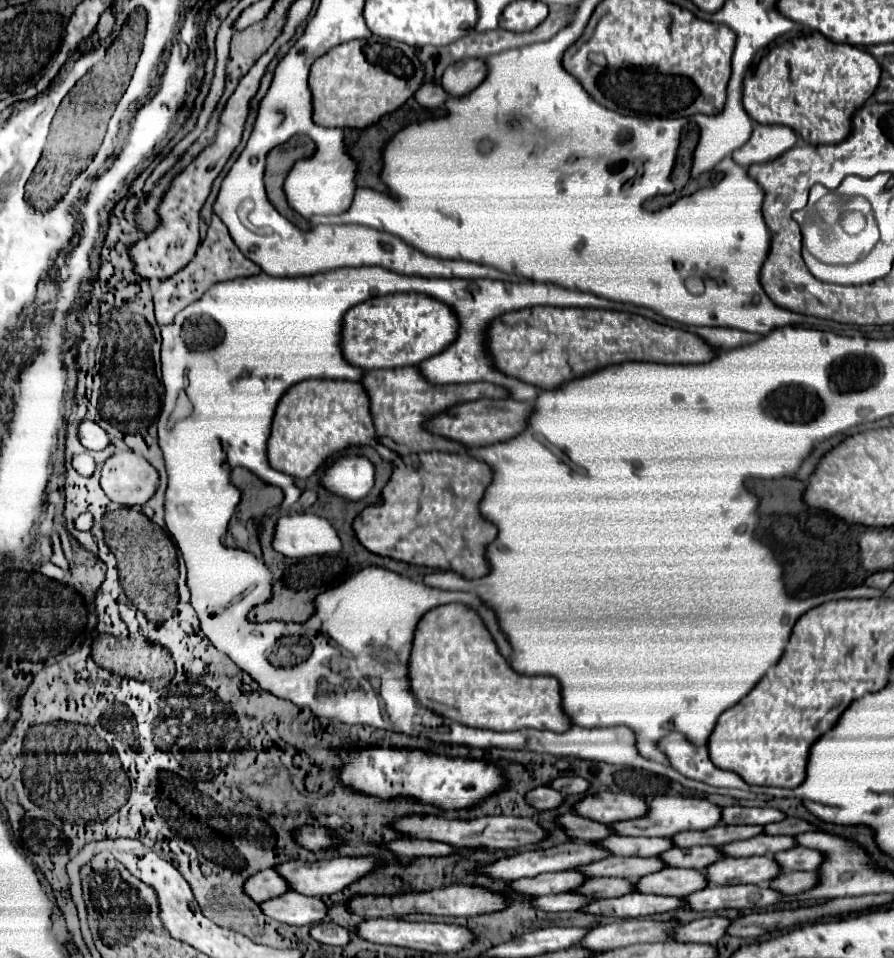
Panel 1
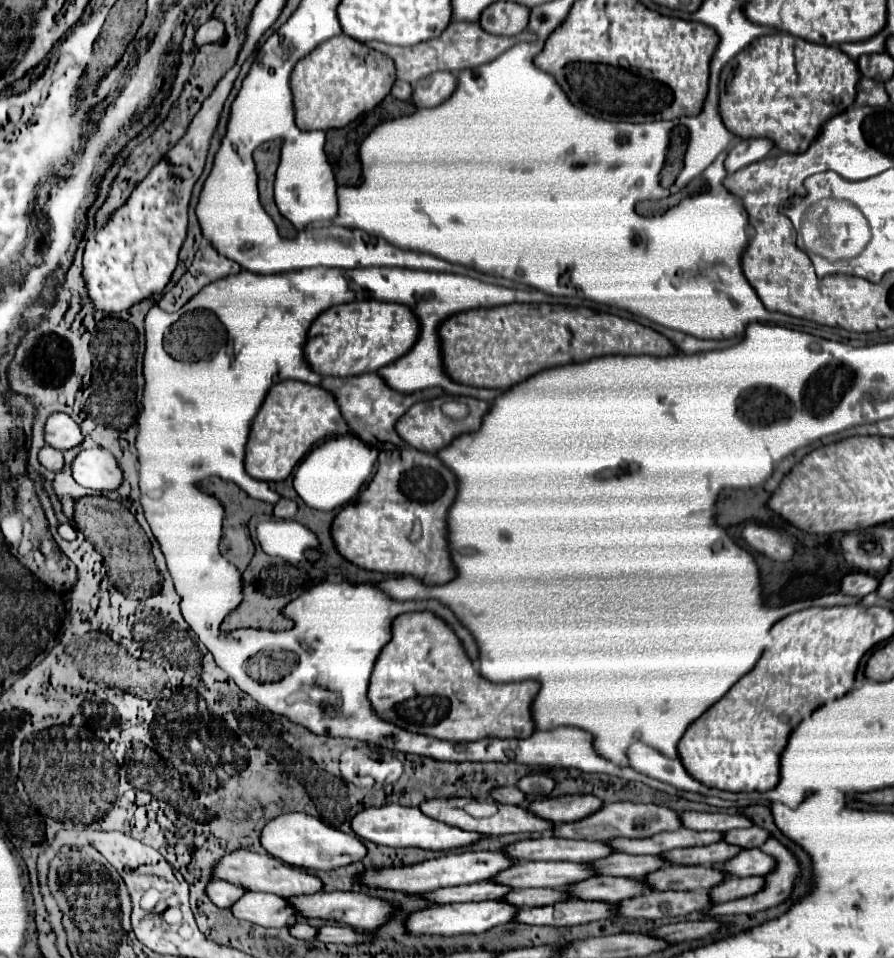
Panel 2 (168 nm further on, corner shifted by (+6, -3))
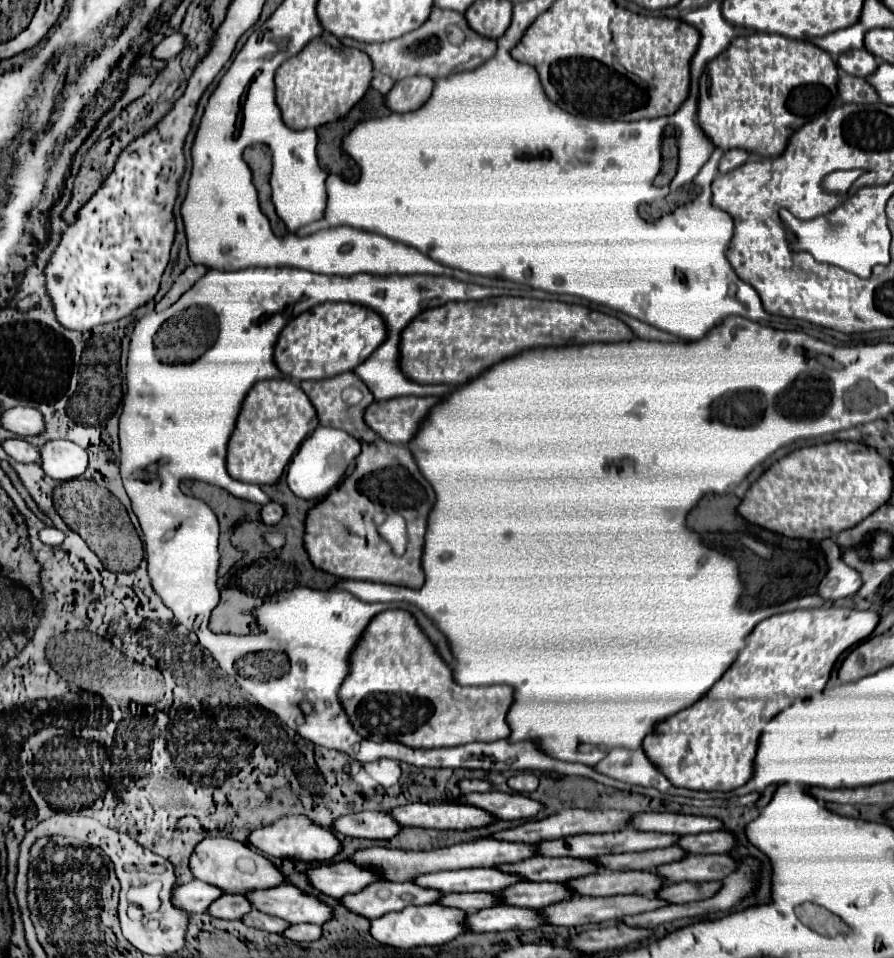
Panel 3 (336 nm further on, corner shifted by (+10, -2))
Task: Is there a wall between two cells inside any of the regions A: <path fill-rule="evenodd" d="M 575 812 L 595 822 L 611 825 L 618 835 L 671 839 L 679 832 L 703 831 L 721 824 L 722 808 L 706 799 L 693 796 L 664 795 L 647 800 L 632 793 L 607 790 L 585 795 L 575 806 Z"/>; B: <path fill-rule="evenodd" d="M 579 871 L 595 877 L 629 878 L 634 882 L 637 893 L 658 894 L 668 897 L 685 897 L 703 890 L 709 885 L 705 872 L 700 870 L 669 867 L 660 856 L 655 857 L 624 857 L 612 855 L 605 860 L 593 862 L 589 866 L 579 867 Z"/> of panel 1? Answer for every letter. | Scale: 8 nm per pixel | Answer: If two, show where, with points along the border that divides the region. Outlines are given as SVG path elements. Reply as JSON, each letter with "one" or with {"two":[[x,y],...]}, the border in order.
{"A":{"two":[[648,800],[648,810],[642,817],[626,818],[611,825]]},"B":{"two":[[669,867],[644,874],[634,882]]}}

